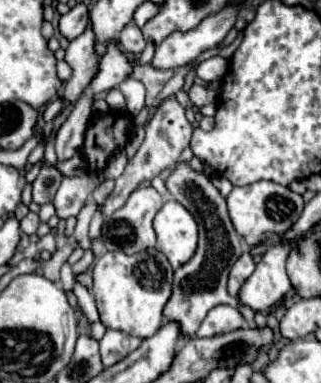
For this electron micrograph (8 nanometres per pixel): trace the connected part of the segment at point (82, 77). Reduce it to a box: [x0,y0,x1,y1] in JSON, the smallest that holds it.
[63,28,99,102]

